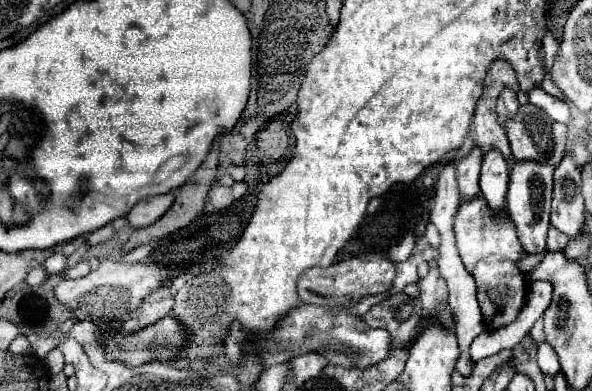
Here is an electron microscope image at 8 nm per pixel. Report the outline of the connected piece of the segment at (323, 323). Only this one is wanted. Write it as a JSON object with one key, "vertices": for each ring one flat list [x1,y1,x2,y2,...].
{"vertices":[[299,304,299,308,291,310,287,322,263,342,263,366,269,368,271,364,283,364,293,356,305,354,309,350,325,354,331,362,341,366,371,366,387,358,389,352,389,334,387,330,373,330,365,326,359,316,351,316,347,312,329,312,327,308,319,308,313,304]]}

